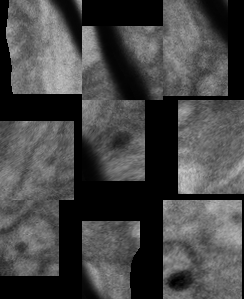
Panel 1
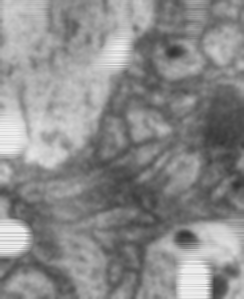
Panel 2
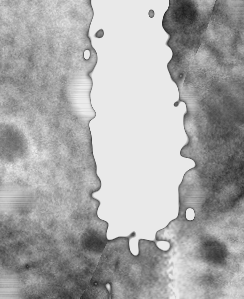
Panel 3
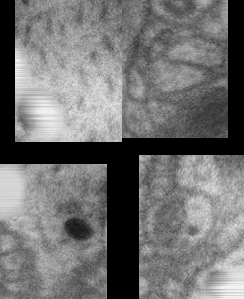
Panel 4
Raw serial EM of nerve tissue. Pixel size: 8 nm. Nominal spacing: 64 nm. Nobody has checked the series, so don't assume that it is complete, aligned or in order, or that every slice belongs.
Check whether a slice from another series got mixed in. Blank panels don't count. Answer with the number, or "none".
none

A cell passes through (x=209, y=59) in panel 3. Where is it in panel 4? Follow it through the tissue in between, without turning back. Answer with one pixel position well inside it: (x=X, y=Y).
(x=177, y=78)

